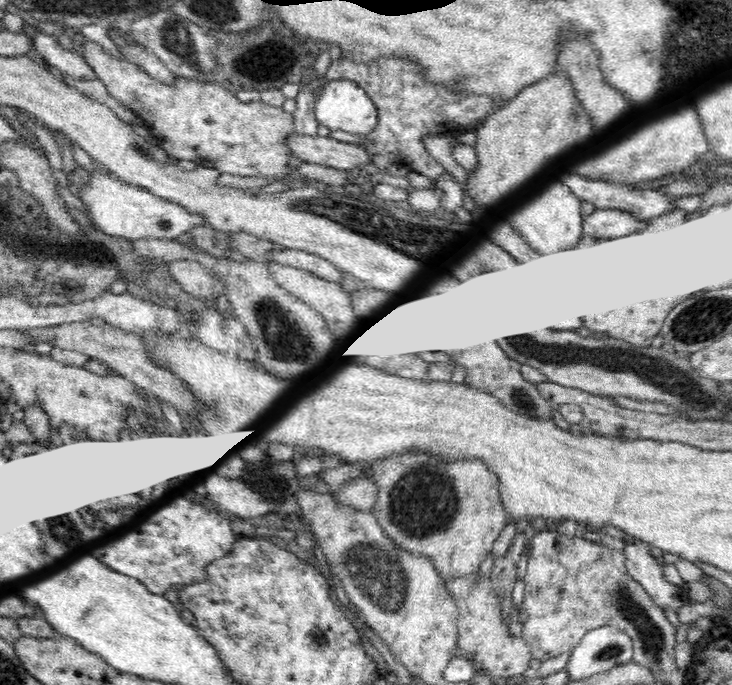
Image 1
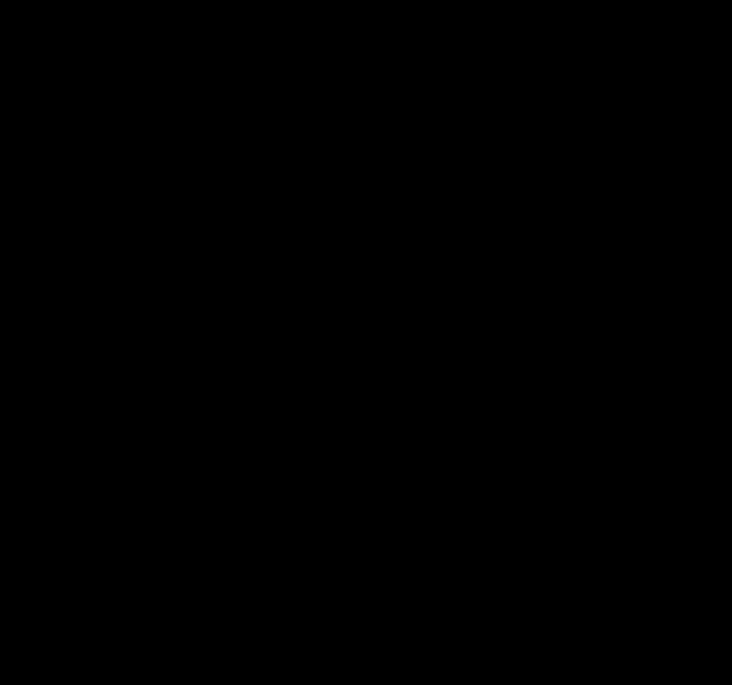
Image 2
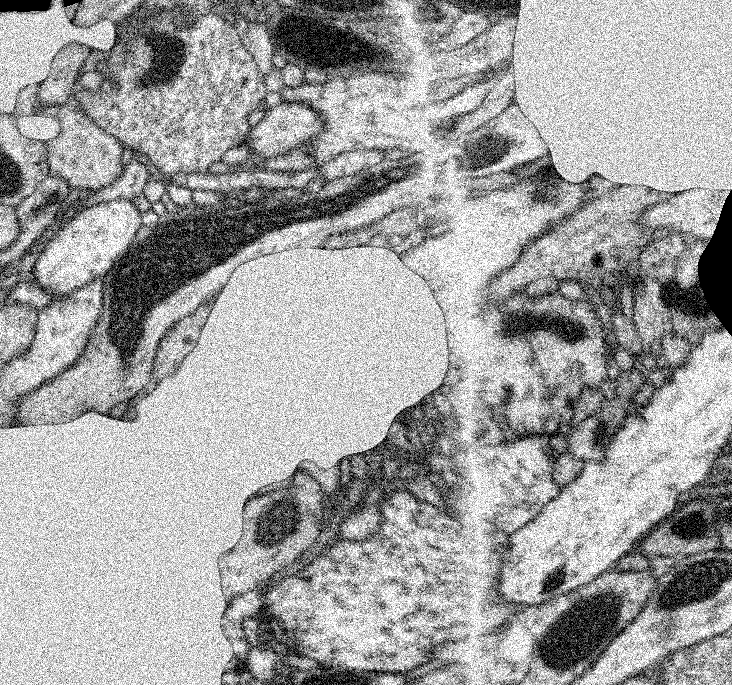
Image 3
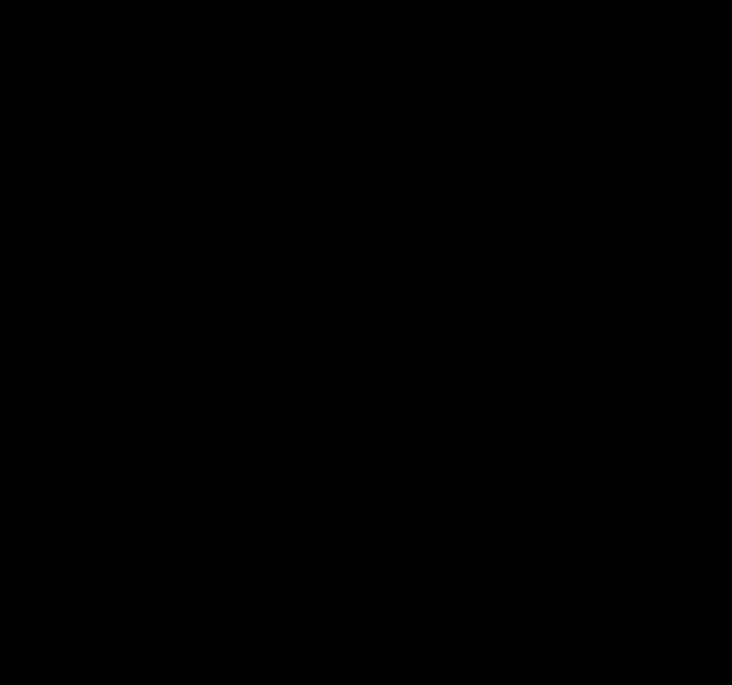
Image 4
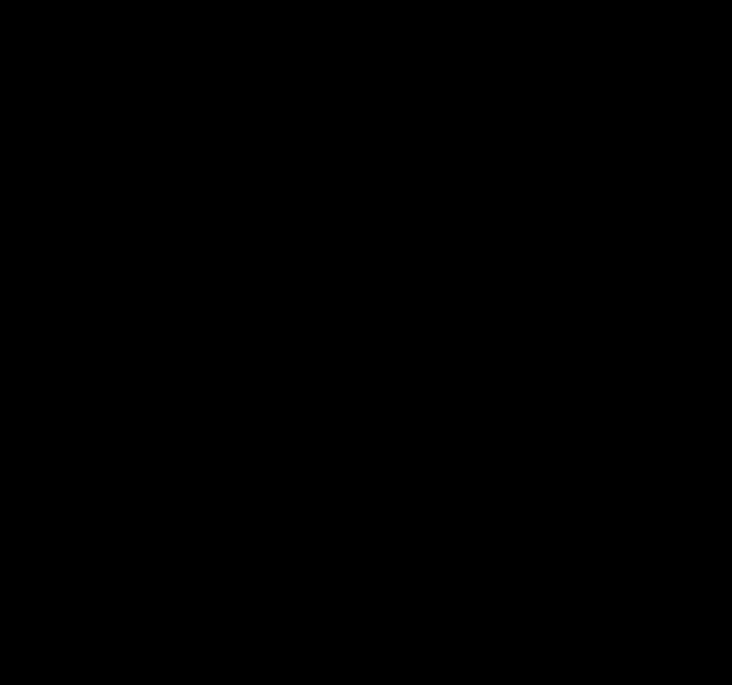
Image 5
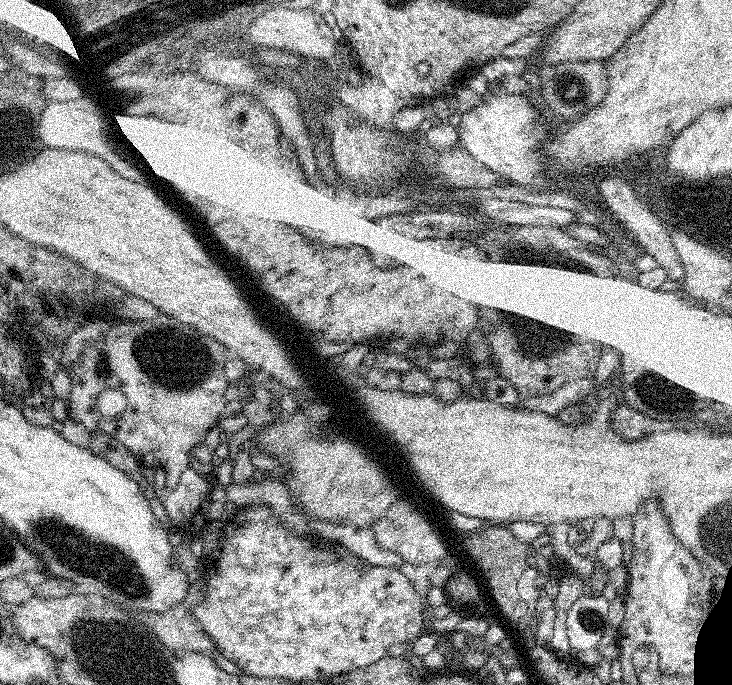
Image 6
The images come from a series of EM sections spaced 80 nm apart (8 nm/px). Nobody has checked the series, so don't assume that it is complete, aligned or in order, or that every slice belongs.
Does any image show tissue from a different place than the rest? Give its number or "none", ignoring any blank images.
none

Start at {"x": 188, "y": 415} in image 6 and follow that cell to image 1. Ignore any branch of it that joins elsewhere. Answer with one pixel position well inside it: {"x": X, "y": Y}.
{"x": 70, "y": 395}

